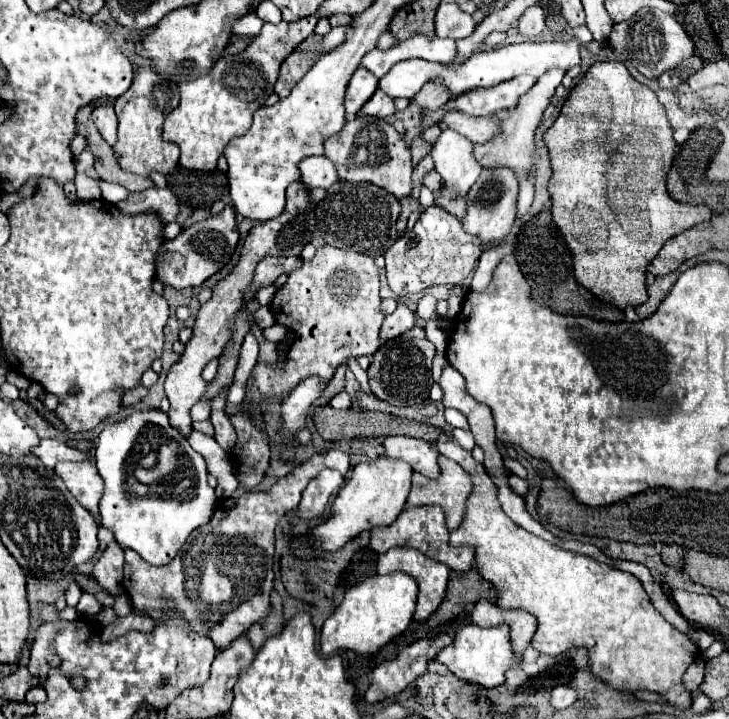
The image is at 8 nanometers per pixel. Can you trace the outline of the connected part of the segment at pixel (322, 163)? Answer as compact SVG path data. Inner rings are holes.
M323 155L321 157L307 157L297 167L301 171L299 181L307 189L315 189L315 187L327 189L337 181L337 171L335 171L333 163L329 163L329 159L323 159Z

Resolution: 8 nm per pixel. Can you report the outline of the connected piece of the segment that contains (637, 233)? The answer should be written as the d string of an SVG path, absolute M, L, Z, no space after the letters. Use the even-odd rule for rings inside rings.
M595 63L571 89L557 121L543 133L543 141L553 171L547 187L553 203L551 215L573 255L573 275L577 283L617 309L643 305L647 301L647 265L655 259L665 241L711 219L709 207L677 203L665 189L665 177L675 155L675 141L663 105L649 87L629 75L623 63ZM633 139L645 139L649 147L621 147L621 143L633 143Z

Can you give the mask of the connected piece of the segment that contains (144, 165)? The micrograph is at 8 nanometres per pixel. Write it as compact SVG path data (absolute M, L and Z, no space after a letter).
M141 67L135 73L131 87L115 101L115 113L119 117L119 141L113 145L117 163L123 171L149 177L151 173L169 175L179 161L179 147L163 141L163 121L179 105L179 89L175 83L157 75L151 67Z

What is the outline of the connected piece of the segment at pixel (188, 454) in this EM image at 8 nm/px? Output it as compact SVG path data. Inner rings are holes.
M161 409L137 411L125 421L107 425L95 447L95 461L99 475L105 481L105 493L99 503L101 523L115 533L117 543L123 549L137 551L151 565L167 565L183 547L189 533L205 525L215 511L215 491L207 485L205 459L193 451L189 441L181 437L167 421L167 413ZM165 445L177 445L177 457L191 461L177 461L177 465L163 477L157 477L159 449ZM145 471L145 483L149 485L147 497L129 497L127 473Z

